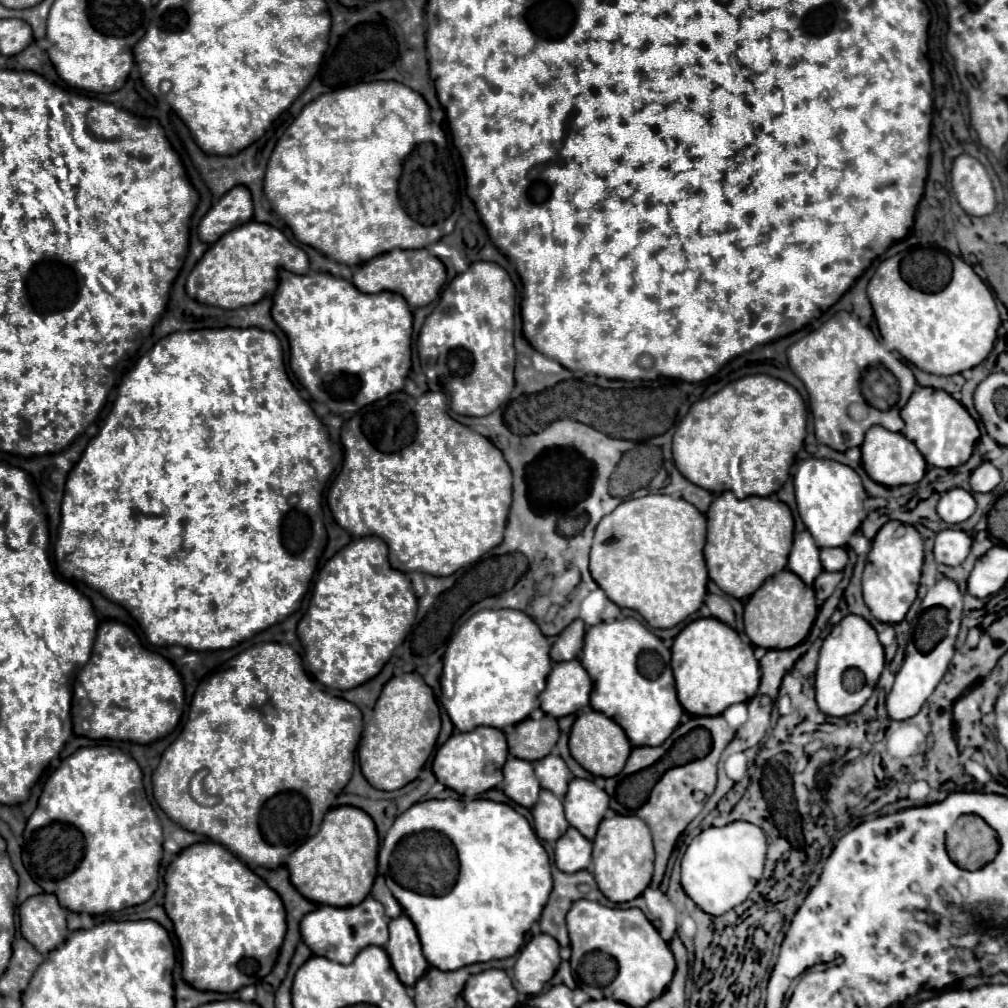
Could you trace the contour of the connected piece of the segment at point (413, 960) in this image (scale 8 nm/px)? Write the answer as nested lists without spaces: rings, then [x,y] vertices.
[[[405,914],[393,918],[389,922],[388,930],[389,939],[385,952],[389,954],[389,960],[399,976],[399,980],[405,986],[413,986],[429,968],[429,964],[421,952],[417,930],[415,930],[413,922],[409,920],[409,916],[405,916]]]

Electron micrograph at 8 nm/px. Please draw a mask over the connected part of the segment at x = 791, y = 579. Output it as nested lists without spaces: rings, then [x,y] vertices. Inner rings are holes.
[[[783,570],[775,576],[771,576],[745,604],[745,634],[747,638],[761,648],[767,650],[785,650],[793,648],[803,642],[803,638],[809,634],[813,620],[817,618],[817,604],[815,604],[815,592],[803,580]]]

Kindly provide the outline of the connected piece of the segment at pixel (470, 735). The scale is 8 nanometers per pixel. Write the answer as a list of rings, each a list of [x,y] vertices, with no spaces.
[[[477,726],[471,732],[455,732],[437,752],[433,758],[433,772],[437,776],[437,780],[441,784],[445,784],[447,788],[455,790],[461,796],[467,798],[475,798],[477,794],[483,794],[485,790],[495,788],[503,776],[501,770],[493,772],[493,774],[485,774],[483,768],[485,764],[493,762],[497,766],[503,766],[507,760],[507,742],[505,742],[505,734],[497,728],[489,728],[489,726]]]

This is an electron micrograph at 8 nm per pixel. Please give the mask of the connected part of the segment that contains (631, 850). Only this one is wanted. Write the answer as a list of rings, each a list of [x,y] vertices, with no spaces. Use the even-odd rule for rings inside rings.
[[[617,814],[599,824],[599,832],[593,840],[593,876],[599,890],[611,902],[629,902],[649,886],[653,876],[653,858],[651,832],[641,818]]]

